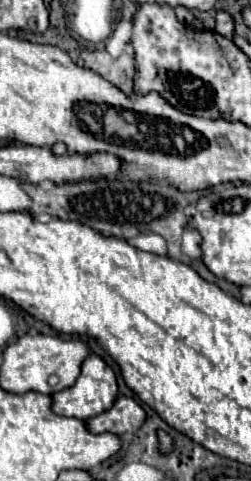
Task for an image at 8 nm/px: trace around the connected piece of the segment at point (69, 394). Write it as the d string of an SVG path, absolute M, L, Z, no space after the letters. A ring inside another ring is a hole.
M88 355L86 361L82 363L82 371L76 383L68 389L52 393L50 397L52 397L52 411L56 415L86 419L86 417L94 417L94 413L102 413L102 409L110 409L110 405L114 405L116 401L116 395L118 395L118 385L114 371L108 365L104 365L104 361L98 355Z

